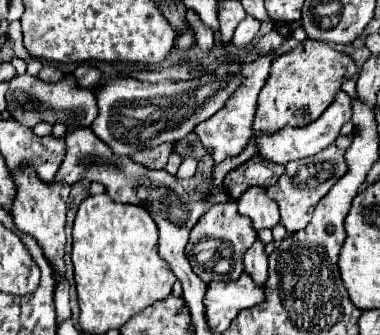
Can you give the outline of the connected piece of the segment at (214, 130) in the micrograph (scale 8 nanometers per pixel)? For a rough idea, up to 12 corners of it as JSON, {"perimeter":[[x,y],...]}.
{"perimeter":[[276,53],[242,65],[242,85],[194,133],[220,163],[252,137]]}

